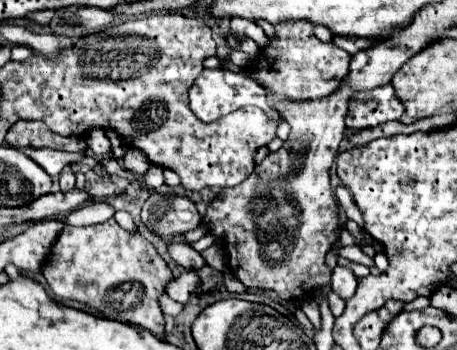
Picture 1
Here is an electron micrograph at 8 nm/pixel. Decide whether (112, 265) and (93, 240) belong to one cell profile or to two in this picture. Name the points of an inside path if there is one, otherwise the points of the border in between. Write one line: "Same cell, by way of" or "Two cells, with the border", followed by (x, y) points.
Same cell, by way of (113, 255)

